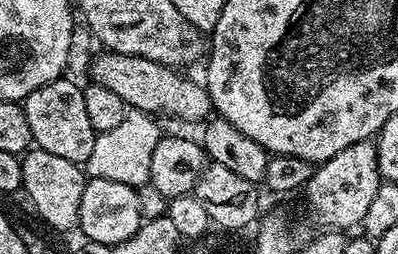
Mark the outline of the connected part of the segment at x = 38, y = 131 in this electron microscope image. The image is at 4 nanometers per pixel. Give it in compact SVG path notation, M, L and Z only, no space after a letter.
M62 78L47 82L47 86L39 86L23 101L27 114L27 126L31 126L33 144L47 150L47 154L55 154L58 158L67 158L67 162L88 165L91 150L95 150L97 131L91 126L83 103L83 87L80 83Z

